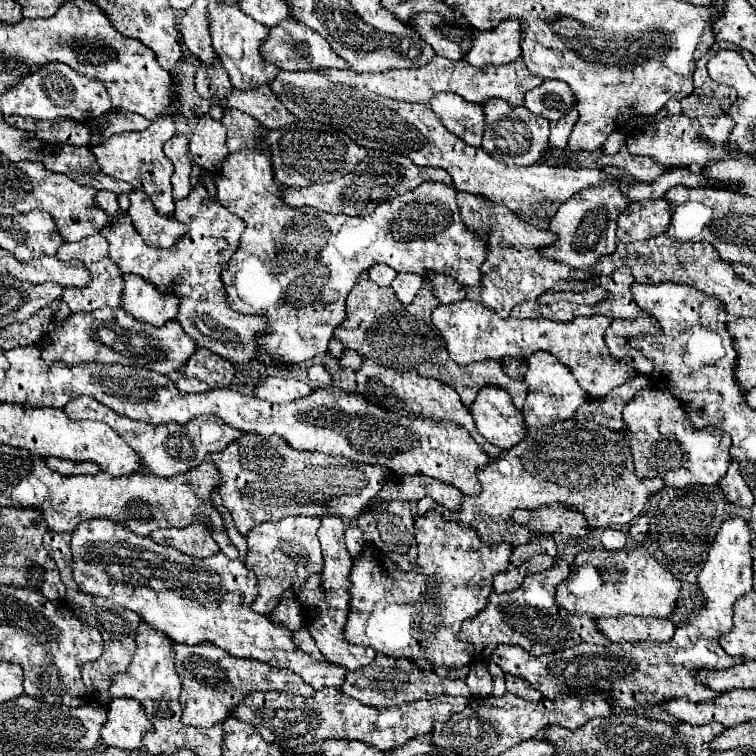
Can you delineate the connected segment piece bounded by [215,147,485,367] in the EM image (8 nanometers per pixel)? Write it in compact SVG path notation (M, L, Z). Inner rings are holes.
M269 147L231 153L217 175L215 185L217 201L245 221L239 247L231 255L227 269L221 271L225 297L227 303L231 307L235 305L239 313L265 317L269 329L257 337L259 361L265 367L277 367L279 363L295 365L325 355L335 327L345 319L345 297L353 289L359 273L367 271L375 263L385 263L395 271L409 271L421 277L427 273L445 273L461 285L479 285L479 267L485 261L485 243L479 235L469 233L461 223L455 187L443 183L423 183L415 191L381 203L375 213L357 217L331 215L311 207L295 209L283 201L283 185L275 181Z

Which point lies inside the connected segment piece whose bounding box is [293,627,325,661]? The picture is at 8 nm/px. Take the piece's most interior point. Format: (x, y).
(302, 639)

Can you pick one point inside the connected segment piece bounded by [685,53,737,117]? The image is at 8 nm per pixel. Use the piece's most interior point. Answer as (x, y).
(709, 99)

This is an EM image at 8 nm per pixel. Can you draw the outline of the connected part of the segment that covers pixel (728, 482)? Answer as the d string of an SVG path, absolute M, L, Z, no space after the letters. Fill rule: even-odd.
M735 459L731 461L727 475L719 481L719 487L725 491L729 501L739 503L743 507L751 507L753 505L753 493L751 493L751 489L747 487L747 483L741 477L739 461L735 461Z

